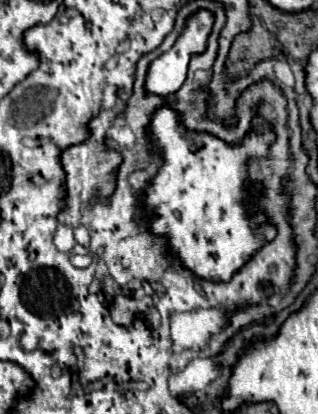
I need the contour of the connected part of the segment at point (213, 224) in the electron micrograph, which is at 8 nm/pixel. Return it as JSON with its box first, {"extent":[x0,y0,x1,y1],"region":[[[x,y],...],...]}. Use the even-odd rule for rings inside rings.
{"extent":[146,106,276,282],"region":[[[168,106],[160,108],[150,122],[154,144],[160,148],[160,156],[164,160],[160,174],[156,174],[152,184],[146,188],[146,196],[148,196],[146,210],[150,214],[160,216],[152,220],[152,232],[166,234],[170,238],[170,250],[182,260],[182,266],[190,268],[200,278],[222,280],[222,282],[230,280],[232,274],[240,270],[256,250],[260,250],[266,242],[274,238],[274,228],[268,224],[264,214],[256,214],[252,218],[246,218],[244,214],[244,202],[250,198],[246,194],[246,186],[248,186],[246,162],[252,156],[266,156],[268,146],[276,138],[270,124],[262,116],[254,118],[254,126],[256,130],[252,130],[246,136],[244,144],[228,146],[210,134],[186,134],[186,130],[176,120],[176,112],[172,112]]]}

